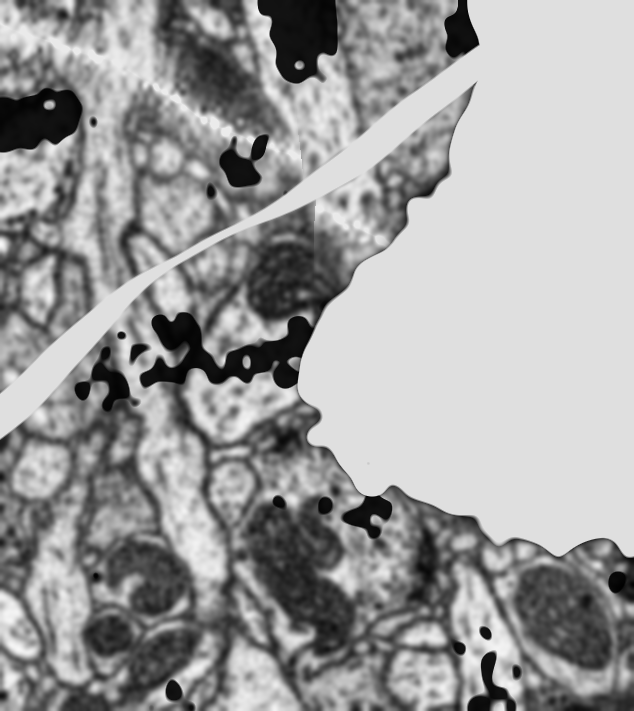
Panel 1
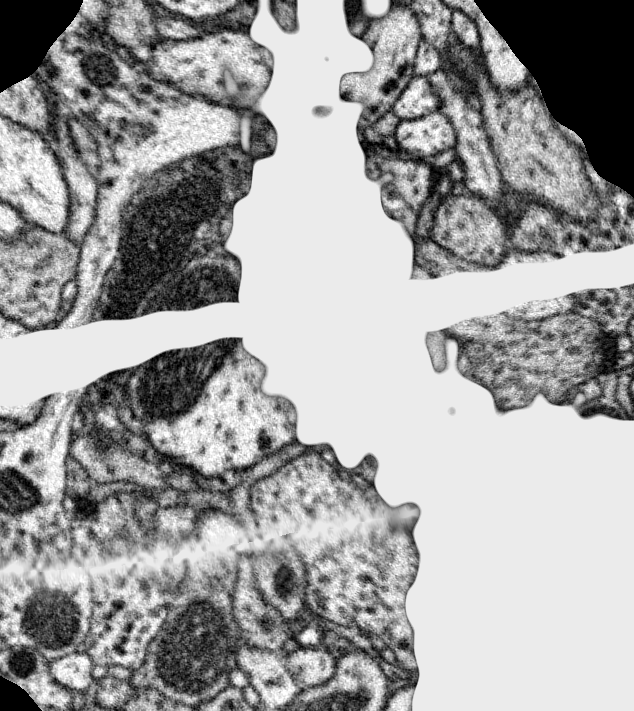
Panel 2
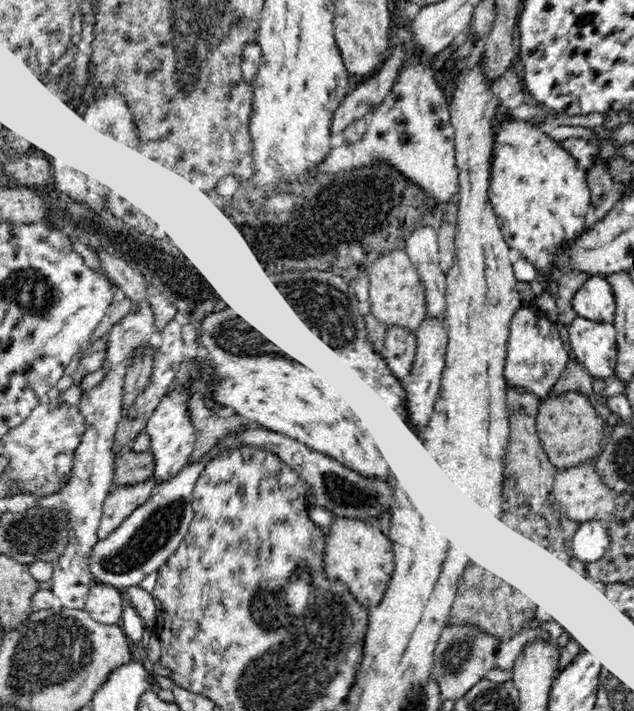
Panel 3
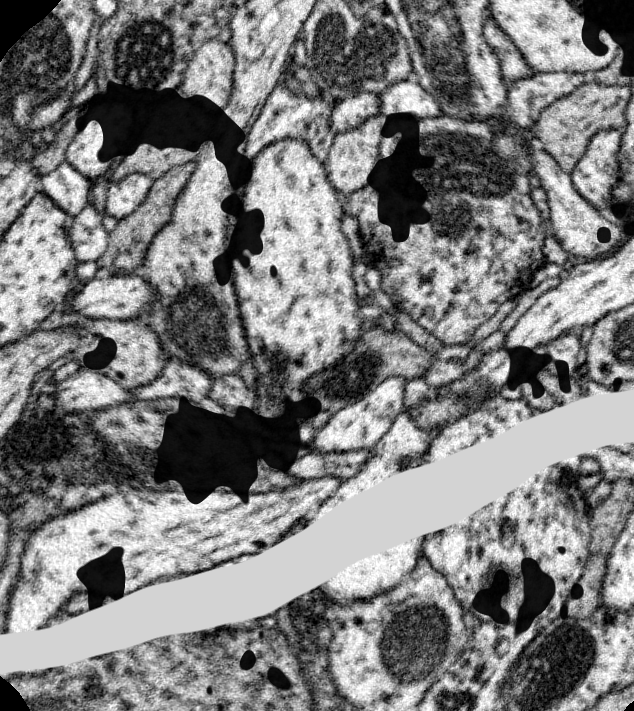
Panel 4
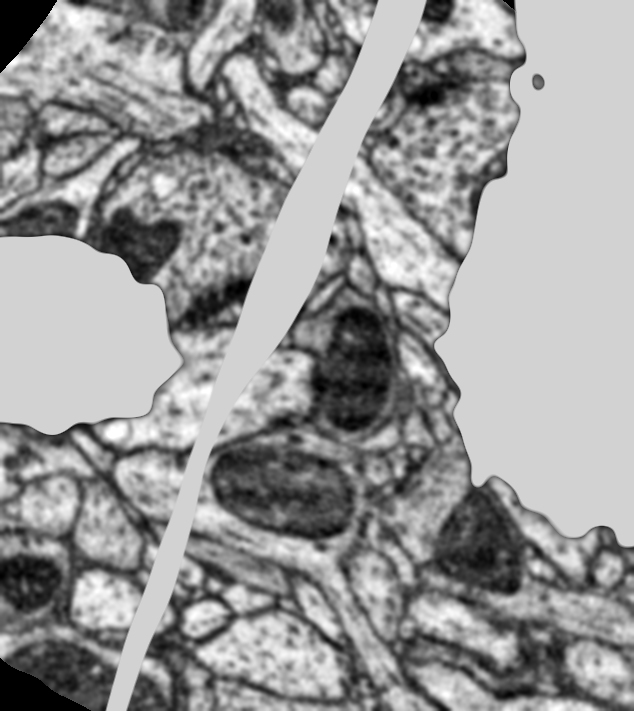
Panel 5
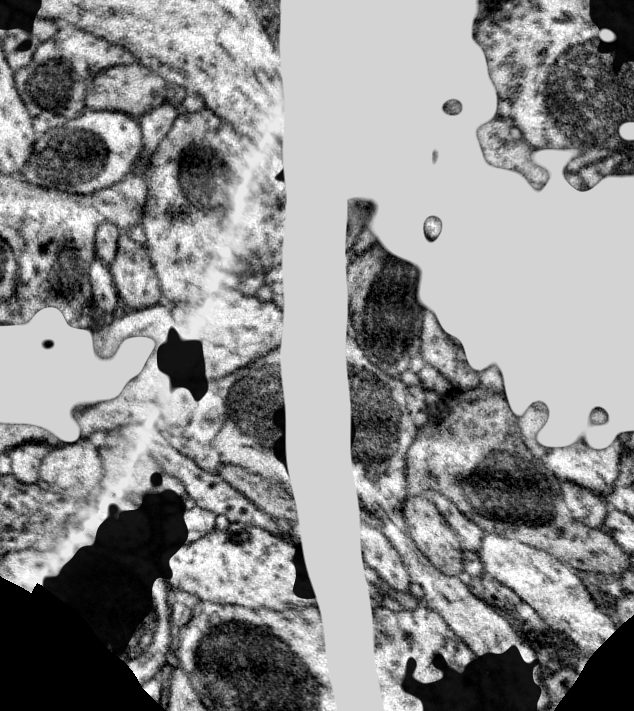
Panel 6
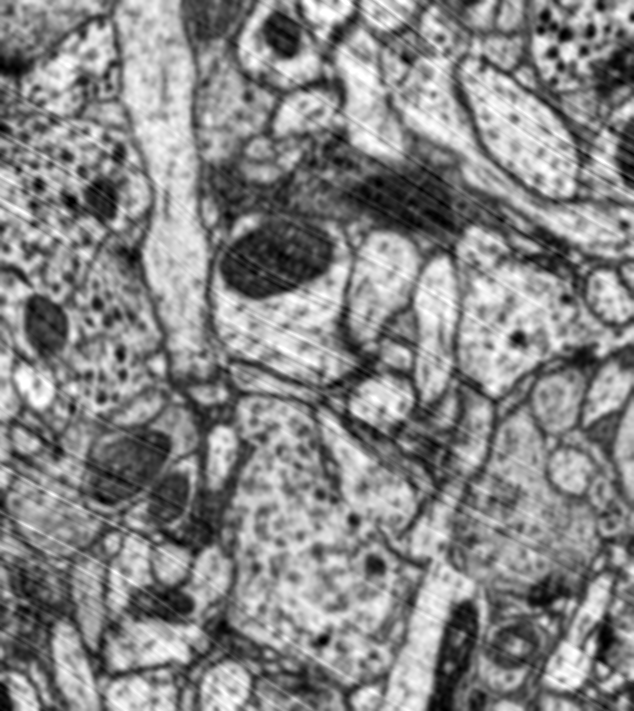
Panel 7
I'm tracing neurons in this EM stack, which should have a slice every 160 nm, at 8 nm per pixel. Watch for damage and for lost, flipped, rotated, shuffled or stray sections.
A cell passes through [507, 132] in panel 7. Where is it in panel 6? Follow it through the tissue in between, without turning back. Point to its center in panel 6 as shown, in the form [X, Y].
[242, 566]

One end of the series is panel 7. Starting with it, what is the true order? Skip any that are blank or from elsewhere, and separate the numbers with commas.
7, 2, 3, 1, 4, 5, 6

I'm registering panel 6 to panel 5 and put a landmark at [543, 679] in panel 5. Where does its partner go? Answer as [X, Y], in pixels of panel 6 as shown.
[586, 612]

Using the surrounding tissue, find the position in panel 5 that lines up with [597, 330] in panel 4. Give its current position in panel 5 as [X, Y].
[272, 65]

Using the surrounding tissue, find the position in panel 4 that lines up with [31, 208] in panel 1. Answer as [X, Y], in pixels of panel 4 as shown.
[58, 250]

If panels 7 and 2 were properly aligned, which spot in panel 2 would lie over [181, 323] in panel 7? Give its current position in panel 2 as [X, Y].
[152, 495]

